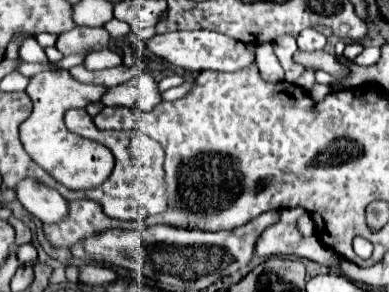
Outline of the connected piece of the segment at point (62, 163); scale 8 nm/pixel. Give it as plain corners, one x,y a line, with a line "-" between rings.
46,70
40,72
38,76
32,76
28,82
28,96
34,102
34,112
32,116
20,126
20,140
30,154
30,158
44,168
50,176
54,176
58,182
62,182
66,188
72,190
86,190
102,184
112,168
114,168
114,158
108,148
104,148
98,142
84,140
64,126
64,112
68,108
84,108
90,102
98,102
100,94
104,94
104,86
90,86
74,80
72,76
62,76
58,70

